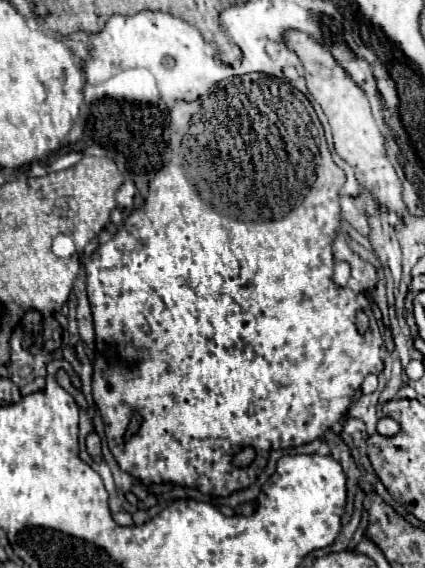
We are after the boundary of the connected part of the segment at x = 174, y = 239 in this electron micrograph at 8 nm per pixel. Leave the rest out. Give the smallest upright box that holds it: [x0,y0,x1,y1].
[85,74,388,496]

